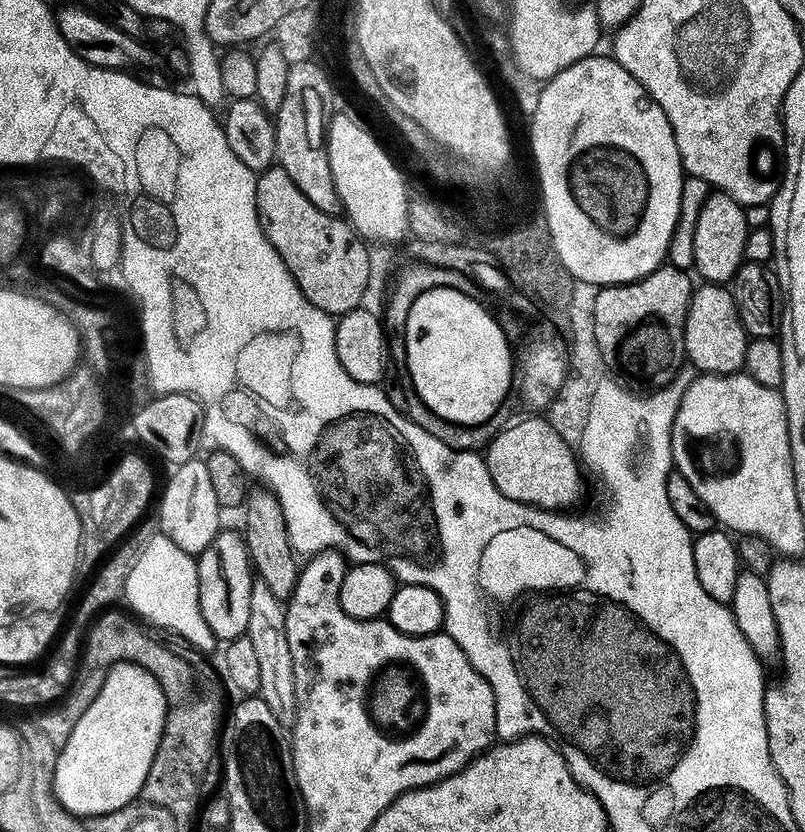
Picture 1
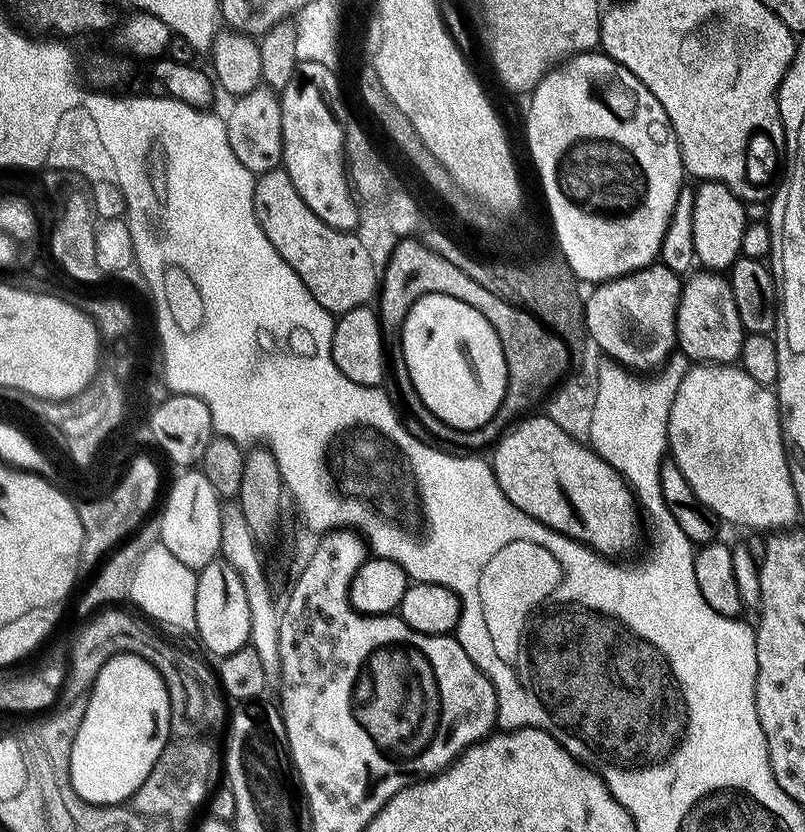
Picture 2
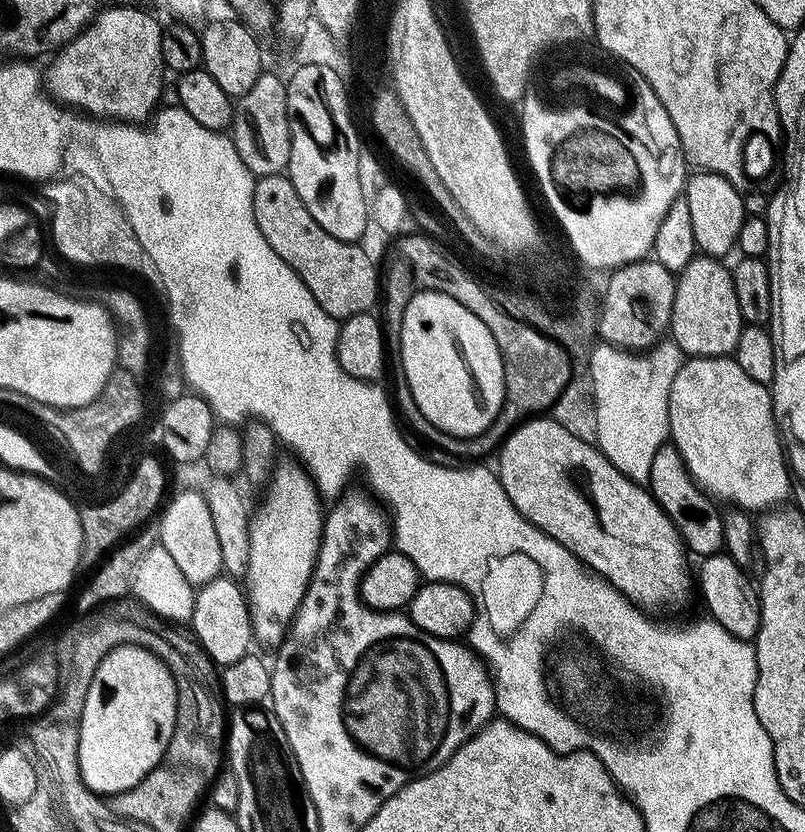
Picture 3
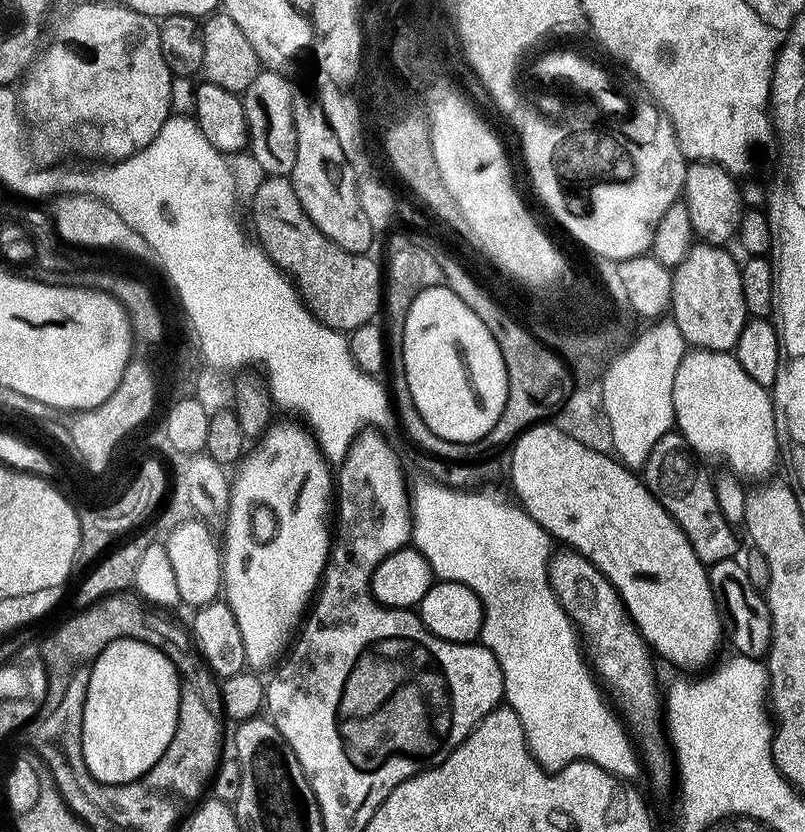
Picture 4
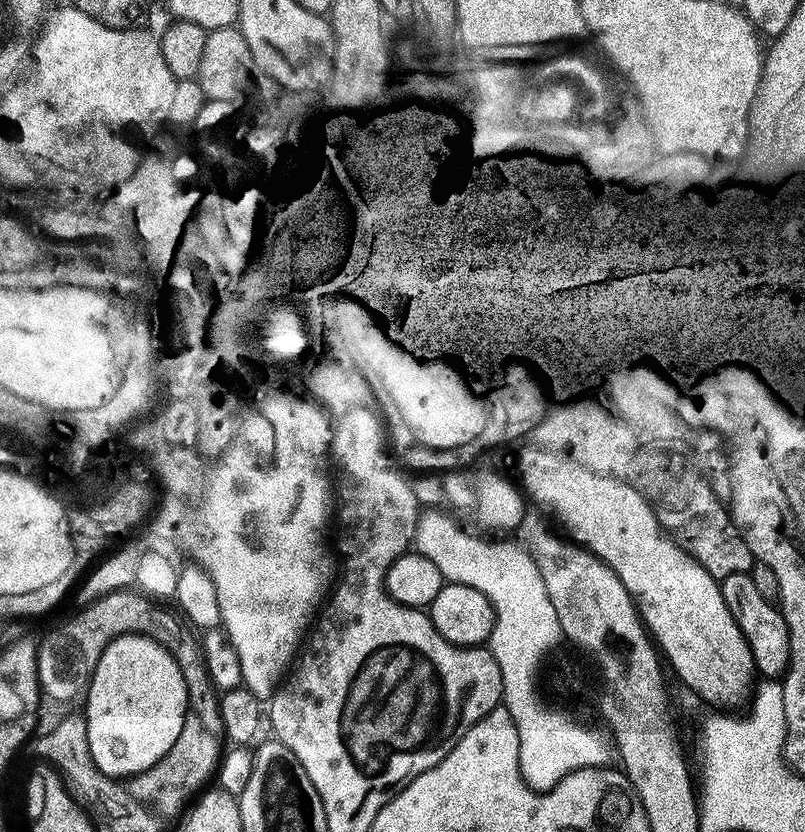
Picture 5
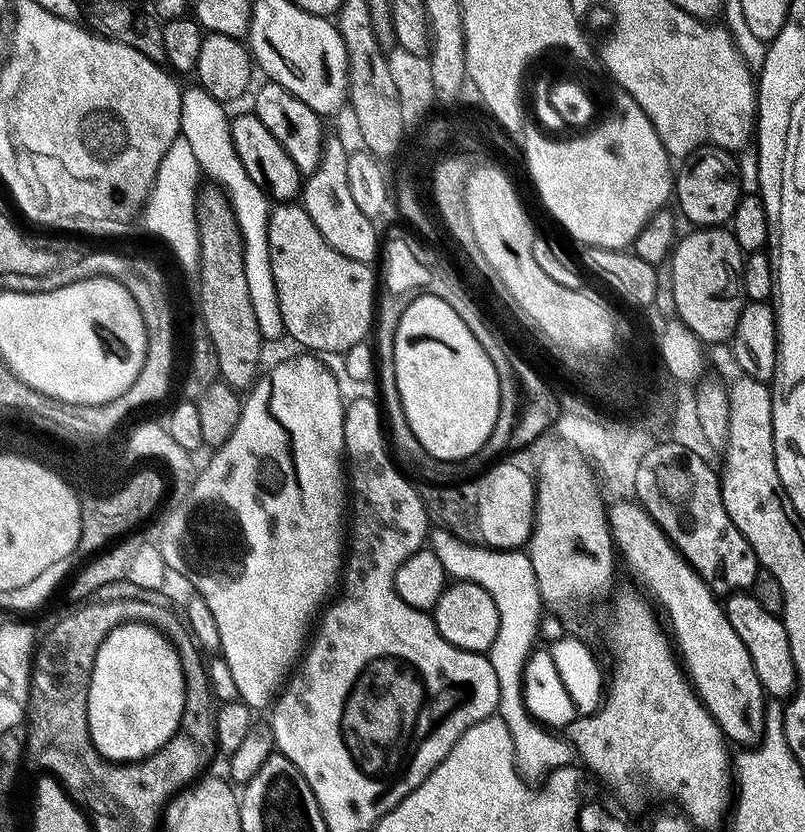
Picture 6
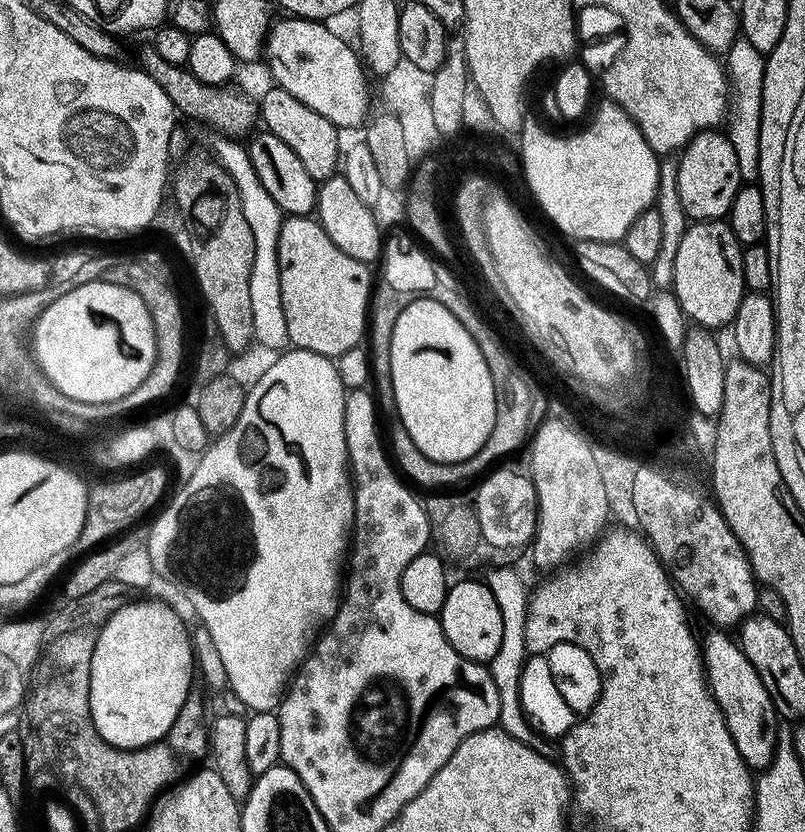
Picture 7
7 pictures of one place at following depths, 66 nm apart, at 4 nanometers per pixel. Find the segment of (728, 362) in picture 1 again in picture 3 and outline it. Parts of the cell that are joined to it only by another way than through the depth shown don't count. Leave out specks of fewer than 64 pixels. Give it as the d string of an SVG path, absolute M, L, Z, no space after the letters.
M697 254L684 269L676 276L676 293L674 294L674 306L670 309L670 320L672 316L672 332L670 332L671 339L675 340L676 345L680 351L684 353L685 357L691 358L694 356L732 356L738 346L738 334L746 326L742 314L738 310L738 294L734 294L734 278L732 277L732 268L729 265L724 265L723 259L714 256L705 256Z

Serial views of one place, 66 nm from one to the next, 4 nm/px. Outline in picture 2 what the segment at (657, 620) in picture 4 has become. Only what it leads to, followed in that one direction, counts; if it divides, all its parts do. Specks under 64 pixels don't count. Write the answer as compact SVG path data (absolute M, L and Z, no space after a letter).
M547 414L531 416L524 418L529 420L521 419L515 425L516 429L513 427L505 431L495 445L496 453L490 456L492 473L496 475L498 486L502 486L506 498L510 498L518 510L530 514L530 518L569 536L571 540L587 544L601 556L616 558L619 552L630 551L640 536L642 512L637 497L632 495L631 488L621 478L620 472L606 463L587 443L566 434L566 430L562 430L562 426L558 426L558 422L554 422Z

